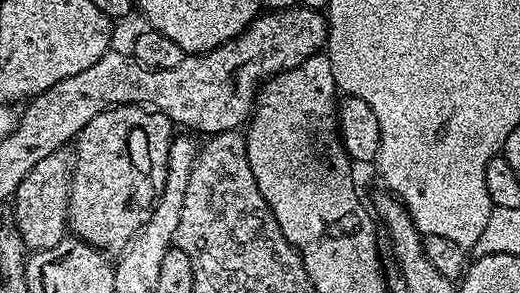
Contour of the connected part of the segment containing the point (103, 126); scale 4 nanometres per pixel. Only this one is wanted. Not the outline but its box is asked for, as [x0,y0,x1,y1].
[68,106,175,251]

